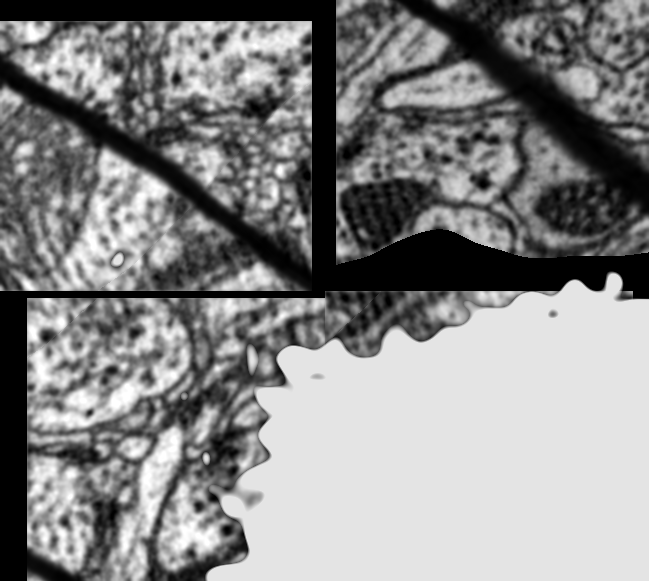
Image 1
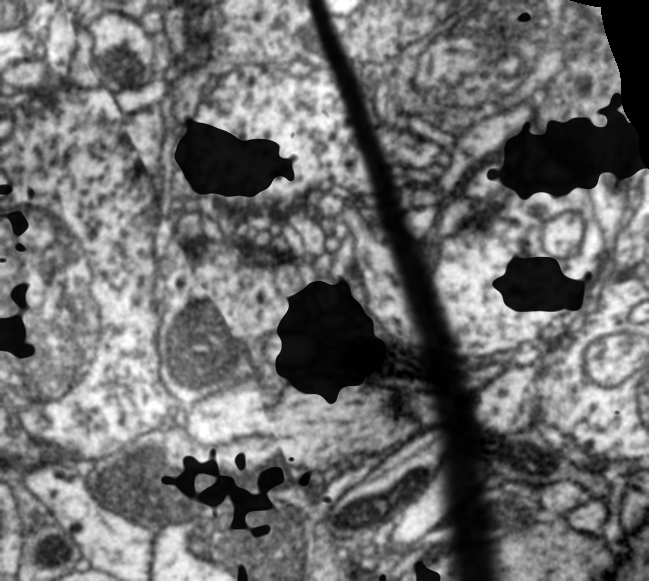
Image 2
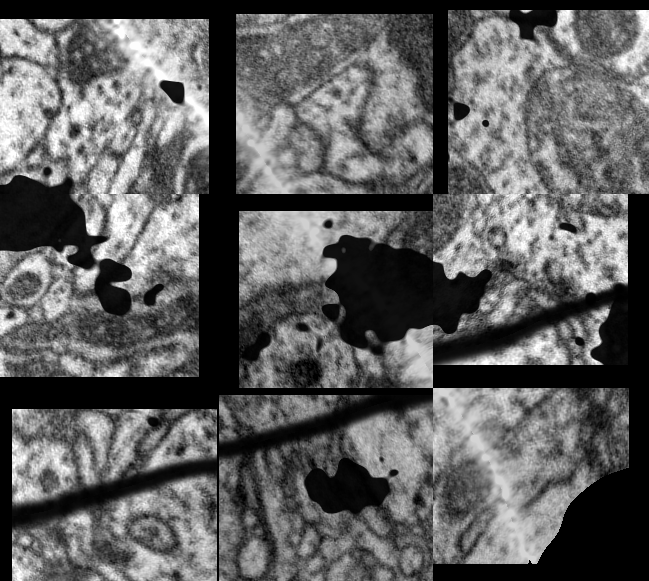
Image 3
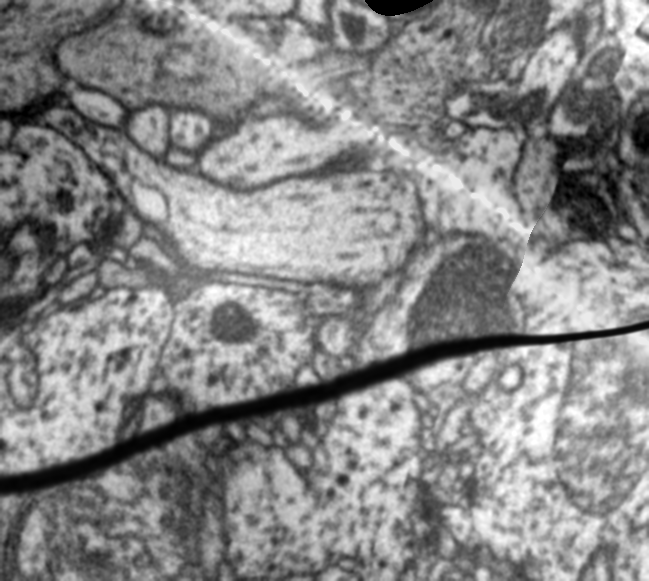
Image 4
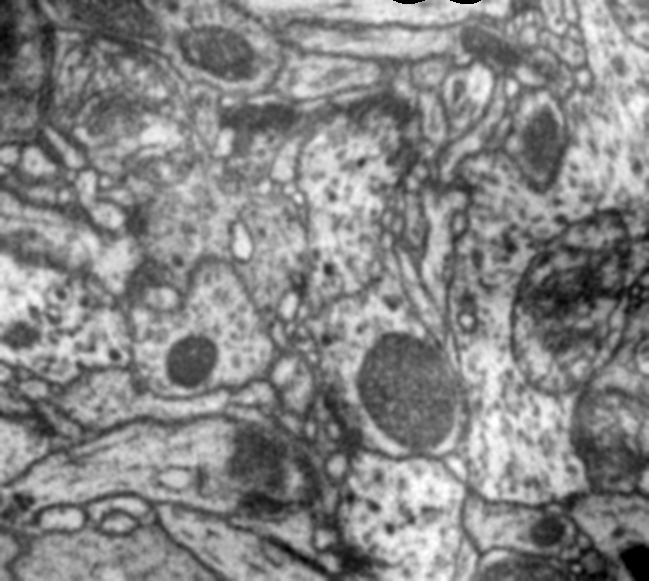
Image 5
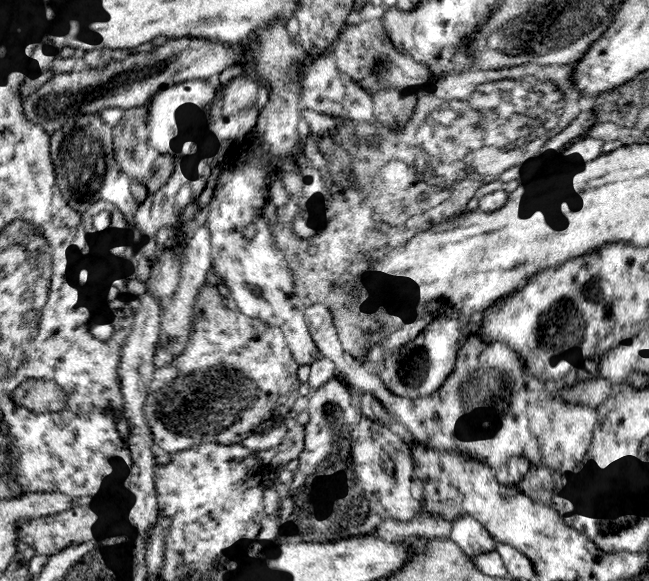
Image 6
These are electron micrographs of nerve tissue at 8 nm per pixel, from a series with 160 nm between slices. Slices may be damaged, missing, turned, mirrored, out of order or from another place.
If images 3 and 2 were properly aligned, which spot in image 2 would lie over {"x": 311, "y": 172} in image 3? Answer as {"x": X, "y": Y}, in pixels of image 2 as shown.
{"x": 315, "y": 483}

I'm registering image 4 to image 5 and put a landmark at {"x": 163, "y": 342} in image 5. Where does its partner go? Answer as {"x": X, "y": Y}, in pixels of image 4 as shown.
{"x": 196, "y": 330}

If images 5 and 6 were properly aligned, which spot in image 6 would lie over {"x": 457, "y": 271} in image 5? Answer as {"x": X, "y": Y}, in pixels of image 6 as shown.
{"x": 127, "y": 286}

